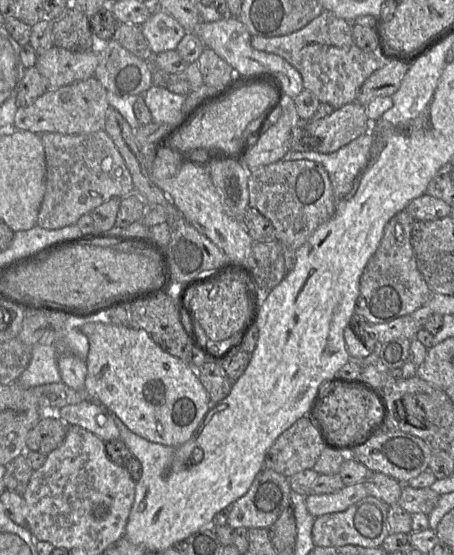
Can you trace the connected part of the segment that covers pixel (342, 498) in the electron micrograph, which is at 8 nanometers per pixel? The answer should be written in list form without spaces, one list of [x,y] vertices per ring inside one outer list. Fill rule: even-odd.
[[[364,482],[344,486],[342,489],[327,494],[308,494],[305,504],[313,517],[346,510],[357,501],[368,496]]]

